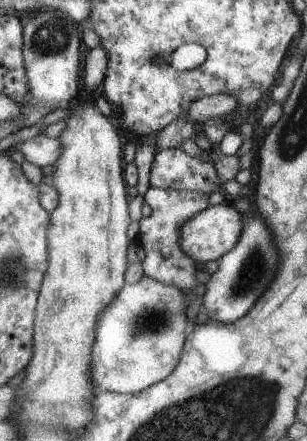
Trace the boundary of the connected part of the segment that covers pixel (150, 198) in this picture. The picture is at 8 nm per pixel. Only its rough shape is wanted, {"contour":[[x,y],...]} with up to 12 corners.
{"contour":[[149,187],[138,221],[142,273],[192,289],[195,261],[180,228],[210,193]]}

